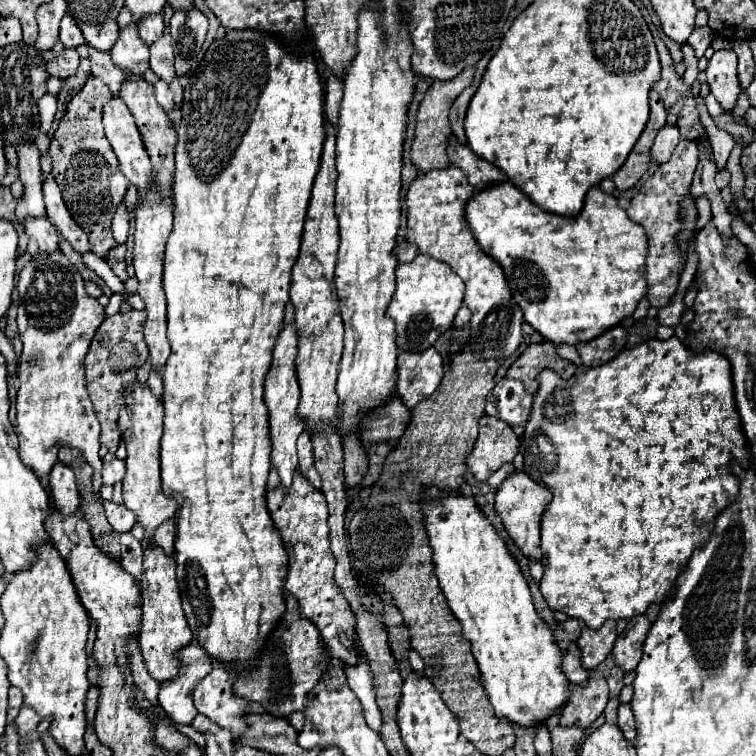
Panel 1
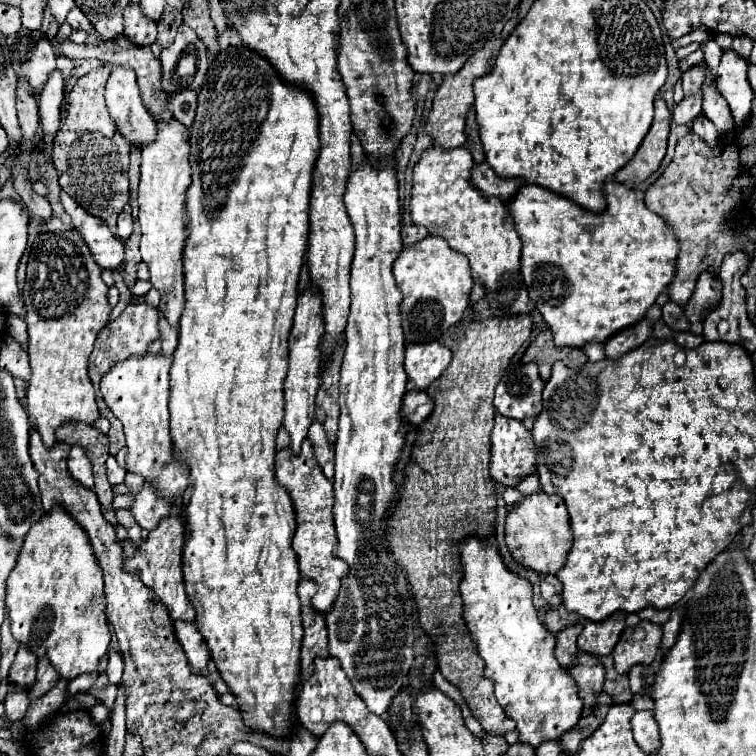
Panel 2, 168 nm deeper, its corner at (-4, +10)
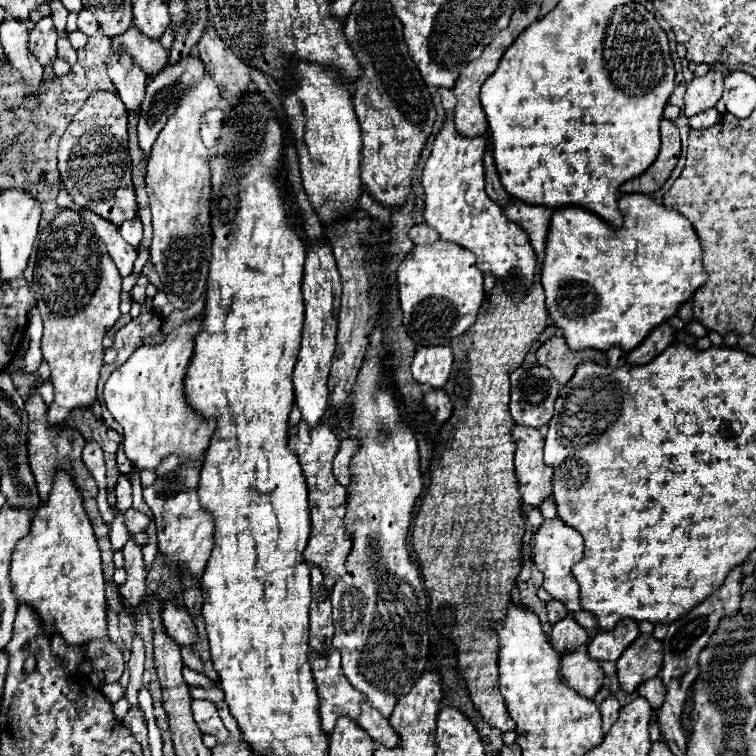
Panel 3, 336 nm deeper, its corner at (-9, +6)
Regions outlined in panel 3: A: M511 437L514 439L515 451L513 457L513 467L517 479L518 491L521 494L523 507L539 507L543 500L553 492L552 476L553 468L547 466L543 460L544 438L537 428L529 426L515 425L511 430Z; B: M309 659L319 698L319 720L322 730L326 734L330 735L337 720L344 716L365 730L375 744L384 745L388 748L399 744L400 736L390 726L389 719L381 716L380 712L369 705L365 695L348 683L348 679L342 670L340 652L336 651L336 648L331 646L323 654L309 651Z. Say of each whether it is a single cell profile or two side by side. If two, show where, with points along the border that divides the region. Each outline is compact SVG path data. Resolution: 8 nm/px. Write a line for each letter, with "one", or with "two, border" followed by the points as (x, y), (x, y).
A: one
B: one

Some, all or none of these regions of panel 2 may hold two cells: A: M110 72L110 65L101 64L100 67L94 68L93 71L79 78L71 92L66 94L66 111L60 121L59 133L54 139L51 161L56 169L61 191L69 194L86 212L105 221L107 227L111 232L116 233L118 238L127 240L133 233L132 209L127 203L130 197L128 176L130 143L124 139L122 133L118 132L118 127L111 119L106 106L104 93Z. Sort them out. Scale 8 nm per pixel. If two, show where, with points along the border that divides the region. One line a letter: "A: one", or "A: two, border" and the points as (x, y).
A: two, border (127, 204), (118, 213), (116, 232)

